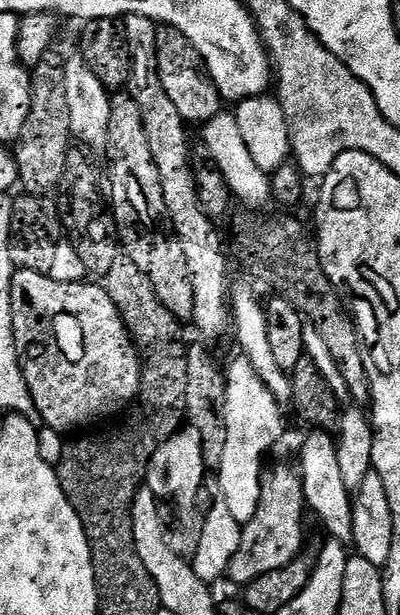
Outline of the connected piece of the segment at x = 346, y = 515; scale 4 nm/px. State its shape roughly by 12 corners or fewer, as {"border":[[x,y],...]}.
{"border":[[307,437],[301,473],[308,509],[340,544],[354,540],[353,496],[336,439]]}

